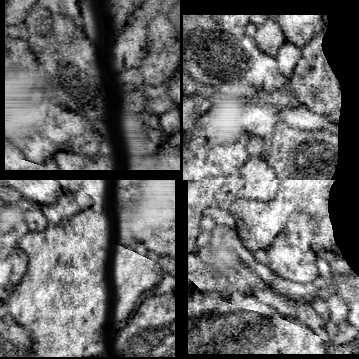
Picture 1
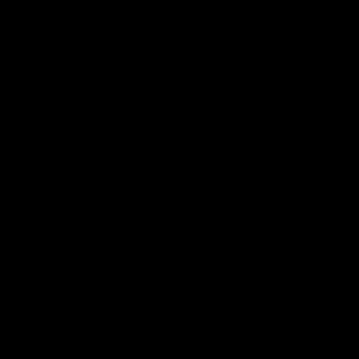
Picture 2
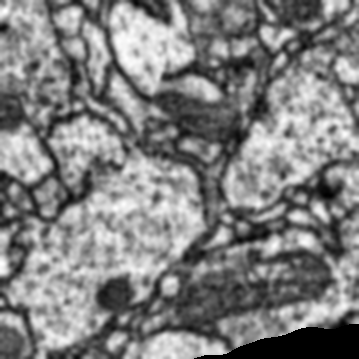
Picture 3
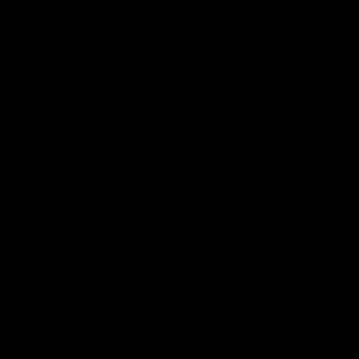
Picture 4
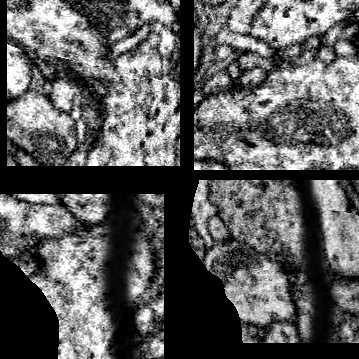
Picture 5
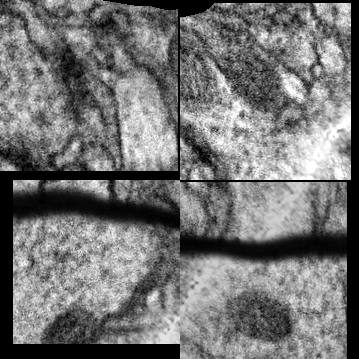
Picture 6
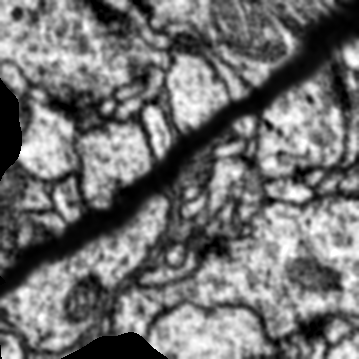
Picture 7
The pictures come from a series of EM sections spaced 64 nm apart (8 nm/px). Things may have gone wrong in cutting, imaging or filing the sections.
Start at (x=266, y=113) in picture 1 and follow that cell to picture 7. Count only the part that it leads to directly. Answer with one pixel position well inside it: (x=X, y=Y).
(x=354, y=51)

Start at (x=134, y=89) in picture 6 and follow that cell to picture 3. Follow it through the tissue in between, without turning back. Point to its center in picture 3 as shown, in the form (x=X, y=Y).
(x=148, y=50)

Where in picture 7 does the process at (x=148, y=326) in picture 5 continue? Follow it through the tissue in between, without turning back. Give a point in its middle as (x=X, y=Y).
(x=176, y=255)

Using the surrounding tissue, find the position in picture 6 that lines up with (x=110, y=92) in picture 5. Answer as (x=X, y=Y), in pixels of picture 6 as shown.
(x=238, y=170)

